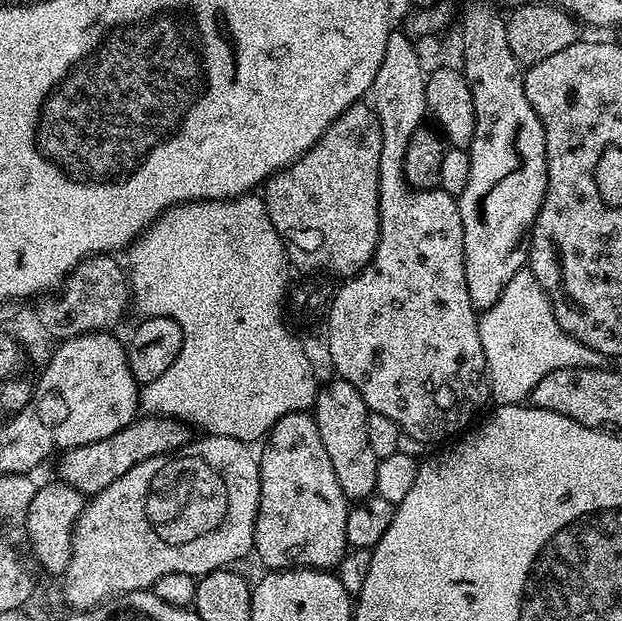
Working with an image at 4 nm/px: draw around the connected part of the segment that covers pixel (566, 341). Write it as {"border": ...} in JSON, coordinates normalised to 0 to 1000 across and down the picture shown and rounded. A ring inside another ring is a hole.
{"border":[[[849,433],[836,435],[817,459],[810,459],[810,472],[804,472],[804,485],[783,501],[773,502],[768,528],[772,530],[772,556],[778,556],[781,576],[781,607],[788,620],[788,636],[801,641],[807,652],[833,652],[850,644],[855,626],[868,607],[881,607],[894,594],[915,591],[966,591],[971,575],[920,541],[894,517],[894,504],[884,490],[884,480],[875,472],[868,452]]]}

